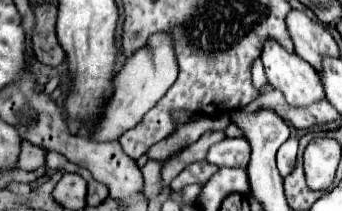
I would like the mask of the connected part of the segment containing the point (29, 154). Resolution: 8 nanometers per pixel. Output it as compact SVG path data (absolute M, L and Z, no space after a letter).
M22 142L18 166L22 170L38 170L40 166L46 164L46 154L48 154L48 150L44 150L42 146L32 146L30 142Z

